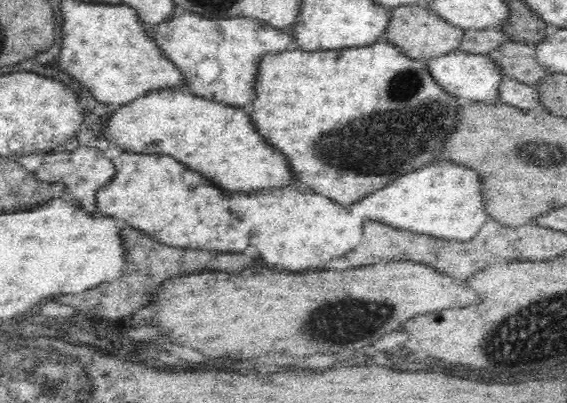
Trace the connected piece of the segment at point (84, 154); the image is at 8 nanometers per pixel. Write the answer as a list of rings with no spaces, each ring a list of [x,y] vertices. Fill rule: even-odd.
[[[73,144],[69,148],[59,150],[59,152],[51,152],[49,156],[45,156],[43,160],[43,166],[35,172],[35,176],[41,180],[41,182],[47,182],[47,184],[63,184],[67,187],[67,190],[71,192],[75,204],[81,204],[81,208],[85,212],[91,212],[91,214],[97,214],[99,212],[96,204],[96,194],[101,186],[105,186],[113,176],[115,176],[115,168],[113,168],[113,162],[96,148],[90,146],[81,146],[79,148]],[[77,170],[81,170],[81,174],[85,176],[85,184],[77,184]]]

